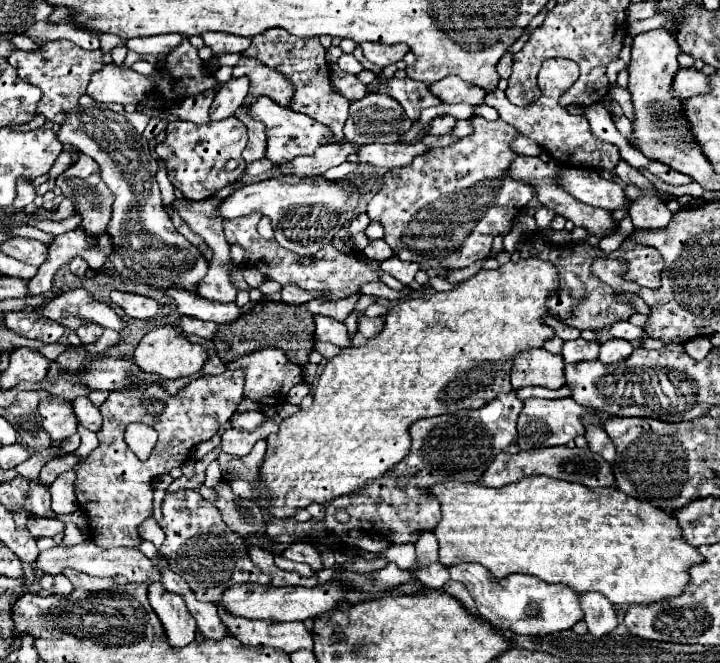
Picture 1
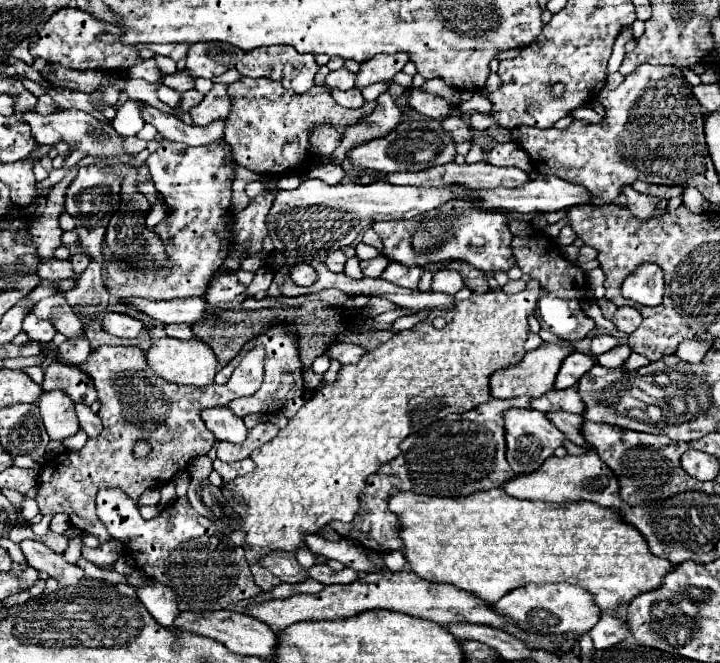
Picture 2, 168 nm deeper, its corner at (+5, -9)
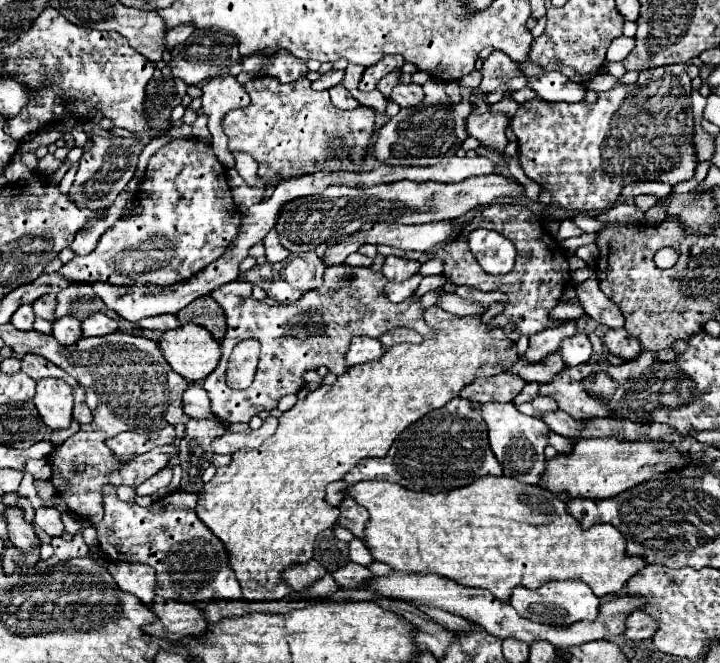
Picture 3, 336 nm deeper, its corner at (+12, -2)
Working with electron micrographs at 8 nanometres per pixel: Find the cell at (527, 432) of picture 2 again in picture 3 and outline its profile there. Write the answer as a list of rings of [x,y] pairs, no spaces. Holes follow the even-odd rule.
[[[484,403],[482,417],[488,423],[490,447],[504,467],[504,475],[518,479],[522,483],[534,485],[544,471],[544,447],[548,445],[548,425],[536,417],[528,417],[516,409],[514,403]]]

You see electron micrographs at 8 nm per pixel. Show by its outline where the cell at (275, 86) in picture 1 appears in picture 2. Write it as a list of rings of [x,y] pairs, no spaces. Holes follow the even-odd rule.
[[[241,78],[229,84],[229,94],[233,96],[233,110],[225,122],[223,138],[231,146],[235,162],[259,176],[283,176],[297,170],[303,174],[315,160],[311,132],[317,126],[331,124],[343,134],[347,126],[359,122],[365,114],[363,108],[341,108],[323,86],[295,94],[269,78]]]

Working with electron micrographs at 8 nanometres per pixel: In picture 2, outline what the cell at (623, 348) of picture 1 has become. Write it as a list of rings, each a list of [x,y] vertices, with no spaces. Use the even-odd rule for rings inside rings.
[[[617,344],[613,350],[599,356],[599,364],[603,368],[619,368],[619,366],[623,366],[623,362],[629,358],[631,352],[633,350],[629,344]]]

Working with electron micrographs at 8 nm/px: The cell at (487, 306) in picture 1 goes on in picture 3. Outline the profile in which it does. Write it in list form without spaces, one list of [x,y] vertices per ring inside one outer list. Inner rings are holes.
[[[430,307],[426,309],[424,313],[424,321],[428,323],[428,327],[432,327],[434,331],[434,337],[424,337],[422,343],[414,345],[414,343],[398,343],[398,345],[392,345],[380,359],[376,361],[368,361],[364,365],[354,365],[354,367],[348,367],[342,375],[338,375],[338,381],[334,385],[320,385],[314,393],[308,393],[306,399],[300,399],[292,409],[284,411],[282,417],[280,417],[280,425],[276,429],[276,433],[272,437],[268,437],[258,449],[240,449],[232,455],[232,463],[226,465],[226,467],[218,467],[216,469],[216,475],[204,485],[204,493],[200,495],[198,499],[198,505],[196,505],[196,515],[208,525],[208,529],[212,529],[212,533],[216,533],[222,541],[224,541],[224,547],[228,549],[230,553],[230,563],[232,563],[232,569],[240,581],[240,587],[242,587],[242,599],[246,601],[270,601],[270,599],[284,599],[292,593],[292,589],[280,579],[280,571],[284,567],[288,567],[290,563],[304,563],[304,561],[310,561],[310,555],[312,555],[312,543],[314,543],[314,537],[328,529],[330,525],[334,525],[334,521],[338,519],[340,515],[340,509],[338,507],[332,507],[328,501],[326,501],[326,485],[332,483],[332,481],[340,481],[348,471],[352,471],[362,459],[366,457],[384,457],[392,445],[392,441],[408,427],[412,425],[414,421],[418,421],[420,417],[424,417],[426,413],[434,411],[434,409],[440,409],[444,407],[450,399],[458,397],[460,391],[464,389],[464,385],[472,383],[474,379],[478,377],[492,377],[492,375],[498,375],[498,373],[504,373],[504,371],[510,371],[512,365],[518,361],[518,351],[516,351],[516,343],[510,341],[510,339],[492,339],[490,333],[488,333],[488,325],[482,321],[480,315],[476,317],[454,317],[446,311],[442,311],[440,307]]]

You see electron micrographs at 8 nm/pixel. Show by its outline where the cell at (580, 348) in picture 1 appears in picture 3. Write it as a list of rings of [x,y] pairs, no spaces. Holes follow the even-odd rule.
[[[556,351],[552,357],[546,357],[544,361],[538,361],[536,365],[530,365],[530,361],[524,361],[524,357],[518,357],[516,367],[512,367],[512,373],[524,375],[526,381],[536,381],[536,383],[548,383],[552,381],[560,369],[564,369],[566,363],[562,361],[562,355]]]

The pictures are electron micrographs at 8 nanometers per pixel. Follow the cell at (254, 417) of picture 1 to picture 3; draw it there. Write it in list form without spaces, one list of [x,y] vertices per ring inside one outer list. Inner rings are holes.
[[[194,383],[192,387],[188,387],[184,391],[184,413],[194,417],[194,419],[214,419],[220,421],[220,417],[216,417],[210,409],[210,399],[206,395],[206,389],[200,387],[198,383]]]

